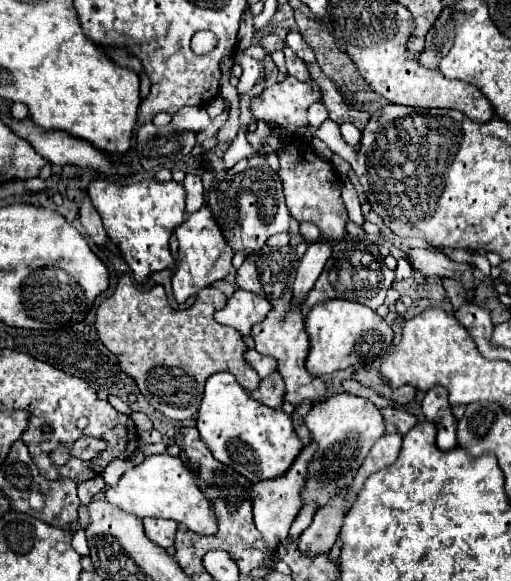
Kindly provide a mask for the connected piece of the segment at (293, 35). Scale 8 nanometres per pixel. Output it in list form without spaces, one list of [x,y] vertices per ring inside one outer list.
[[[290,31],[288,33],[288,37],[286,37],[286,45],[306,63],[306,65],[310,65],[310,63],[316,63],[316,59],[314,59],[314,53],[312,53],[312,49],[306,45],[306,41],[302,39],[302,35],[298,33],[298,31]]]

